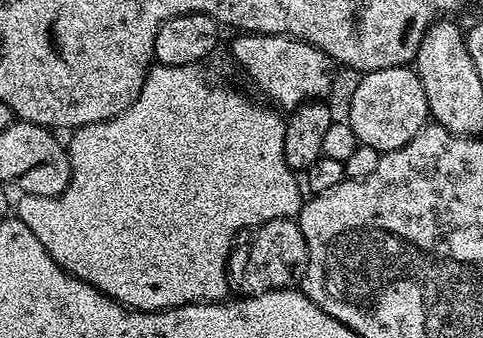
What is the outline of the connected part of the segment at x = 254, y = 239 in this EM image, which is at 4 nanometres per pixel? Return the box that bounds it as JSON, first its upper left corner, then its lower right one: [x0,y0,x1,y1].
[227,218,308,297]

